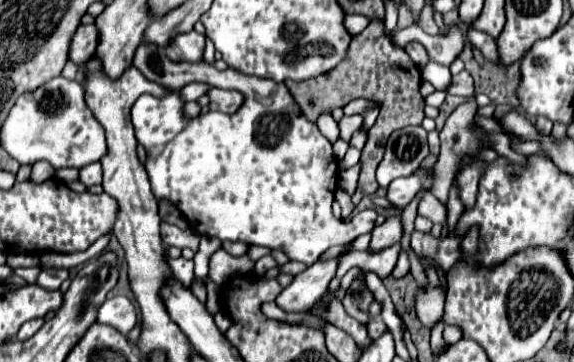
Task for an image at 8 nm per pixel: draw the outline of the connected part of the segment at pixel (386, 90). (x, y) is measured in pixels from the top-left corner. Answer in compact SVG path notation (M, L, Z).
M371 19L371 23L359 35L353 37L345 63L339 63L333 71L315 79L285 81L285 85L295 97L301 113L313 123L319 115L345 107L355 97L363 97L379 105L377 125L373 125L373 129L367 133L367 143L361 151L361 175L353 193L355 205L365 195L371 195L379 189L375 181L375 169L383 159L383 147L389 135L405 125L421 125L421 121L425 119L425 99L419 93L421 69L413 63L413 59L401 45L393 43L393 33L385 33L385 21L381 19Z

